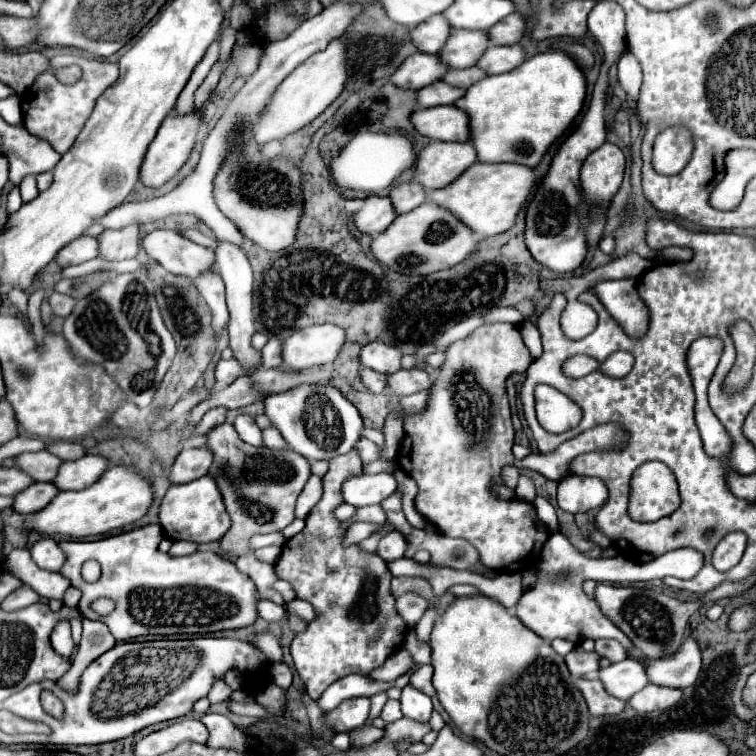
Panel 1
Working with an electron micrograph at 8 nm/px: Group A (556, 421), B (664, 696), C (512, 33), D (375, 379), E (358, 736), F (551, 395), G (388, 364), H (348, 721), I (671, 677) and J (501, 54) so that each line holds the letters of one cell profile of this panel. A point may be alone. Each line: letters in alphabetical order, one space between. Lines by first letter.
A F
B
C
D
E
G
H
I
J

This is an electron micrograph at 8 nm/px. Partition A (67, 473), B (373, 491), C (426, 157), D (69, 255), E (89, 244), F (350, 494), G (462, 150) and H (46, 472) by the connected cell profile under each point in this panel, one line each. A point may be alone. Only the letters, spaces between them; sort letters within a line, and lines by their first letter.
A
B F
C G
D E
H

